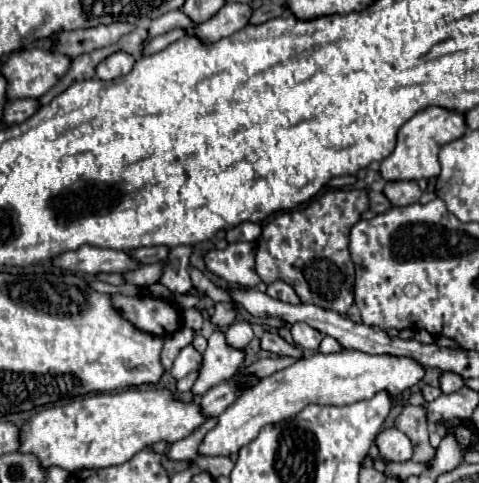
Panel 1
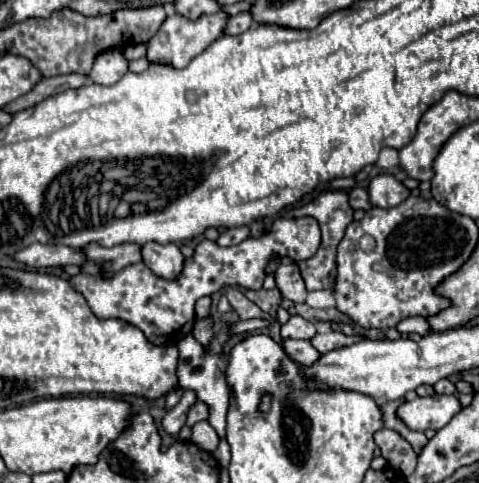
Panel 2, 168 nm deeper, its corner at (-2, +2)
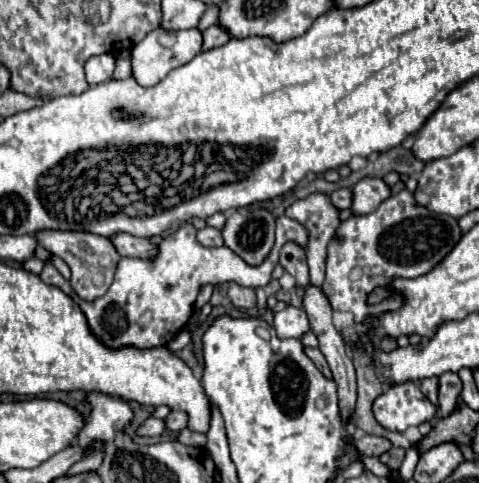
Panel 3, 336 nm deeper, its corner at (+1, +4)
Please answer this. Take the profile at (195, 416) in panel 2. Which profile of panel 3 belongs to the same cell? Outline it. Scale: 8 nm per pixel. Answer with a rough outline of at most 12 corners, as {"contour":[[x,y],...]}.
{"contour":[[169,412],[165,426],[179,432],[187,426],[185,412]]}

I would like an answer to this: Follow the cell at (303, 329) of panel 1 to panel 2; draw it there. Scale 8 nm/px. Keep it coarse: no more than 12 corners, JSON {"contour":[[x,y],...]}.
{"contour":[[302,316],[282,326],[282,338],[312,340],[316,326]]}

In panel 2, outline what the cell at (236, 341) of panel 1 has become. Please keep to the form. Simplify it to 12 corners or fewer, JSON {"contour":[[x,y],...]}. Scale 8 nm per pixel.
{"contour":[[192,334],[178,342],[178,384],[210,408],[226,436],[228,382],[222,354],[202,352]]}

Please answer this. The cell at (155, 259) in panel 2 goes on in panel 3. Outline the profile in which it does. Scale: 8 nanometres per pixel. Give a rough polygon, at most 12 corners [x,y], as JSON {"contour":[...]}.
{"contour":[[117,232],[109,240],[121,256],[149,258],[157,248],[147,238]]}

